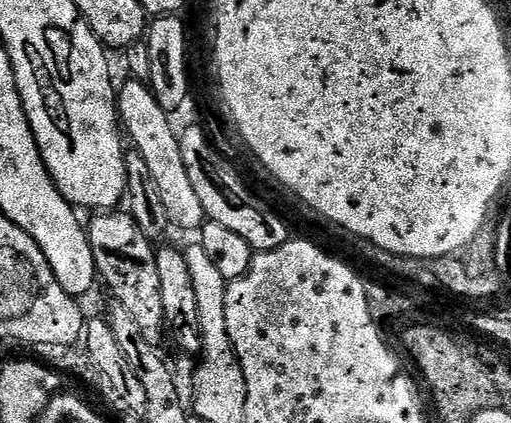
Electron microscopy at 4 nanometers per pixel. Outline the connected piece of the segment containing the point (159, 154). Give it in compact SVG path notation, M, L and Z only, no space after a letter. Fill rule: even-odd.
M131 79L128 85L118 90L117 97L120 102L127 101L127 117L125 113L125 121L131 125L139 125L139 145L137 145L138 153L148 158L151 162L152 169L157 171L159 178L159 190L161 191L161 199L167 204L167 215L172 226L180 225L183 229L198 230L204 224L205 214L201 207L201 199L197 199L197 191L193 191L193 183L189 183L189 171L185 171L185 159L181 159L181 147L179 146L179 133L177 129L171 126L168 110L163 109L157 103L154 93L144 82Z

